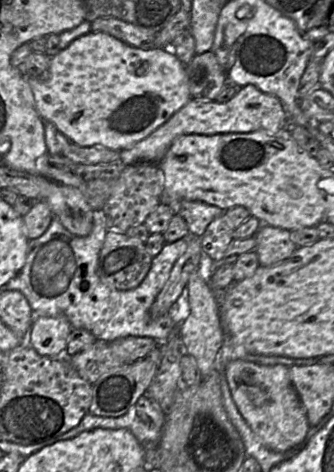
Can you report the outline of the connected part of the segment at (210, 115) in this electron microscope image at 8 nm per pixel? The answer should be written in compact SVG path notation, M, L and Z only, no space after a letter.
M254 85L238 87L236 94L225 103L215 100L192 98L185 106L143 140L120 151L120 160L125 164L154 163L164 158L173 141L182 135L215 135L225 133L248 133L265 130L277 134L286 125L287 114L280 99L262 92Z

